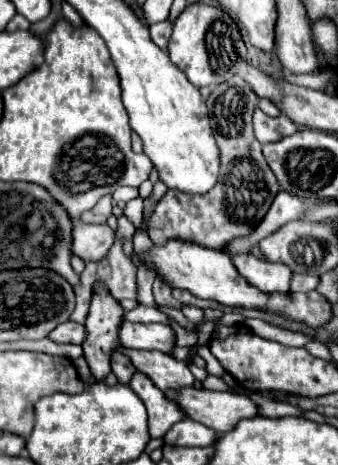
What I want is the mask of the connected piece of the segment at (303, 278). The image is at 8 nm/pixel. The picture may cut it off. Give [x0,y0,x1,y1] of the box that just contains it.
[290,273,320,293]

